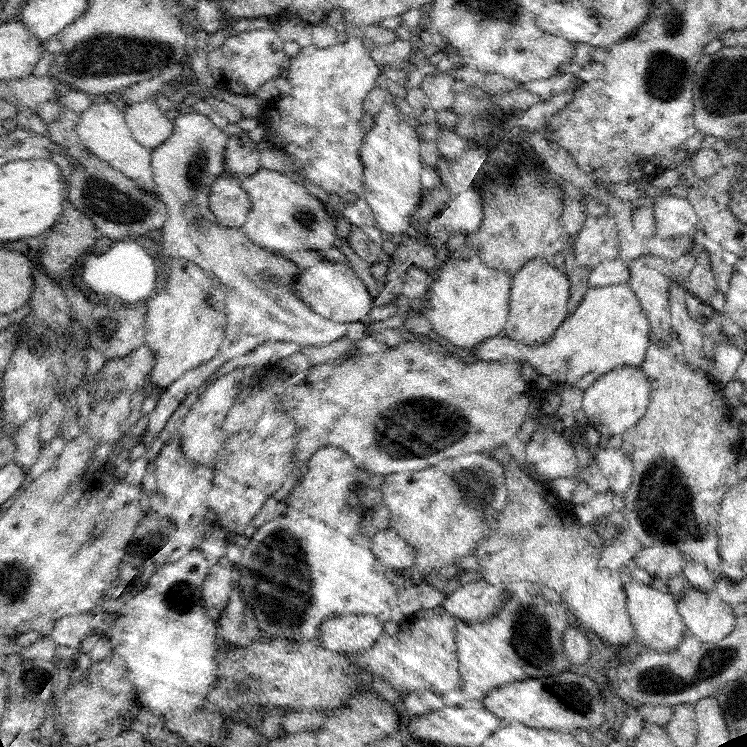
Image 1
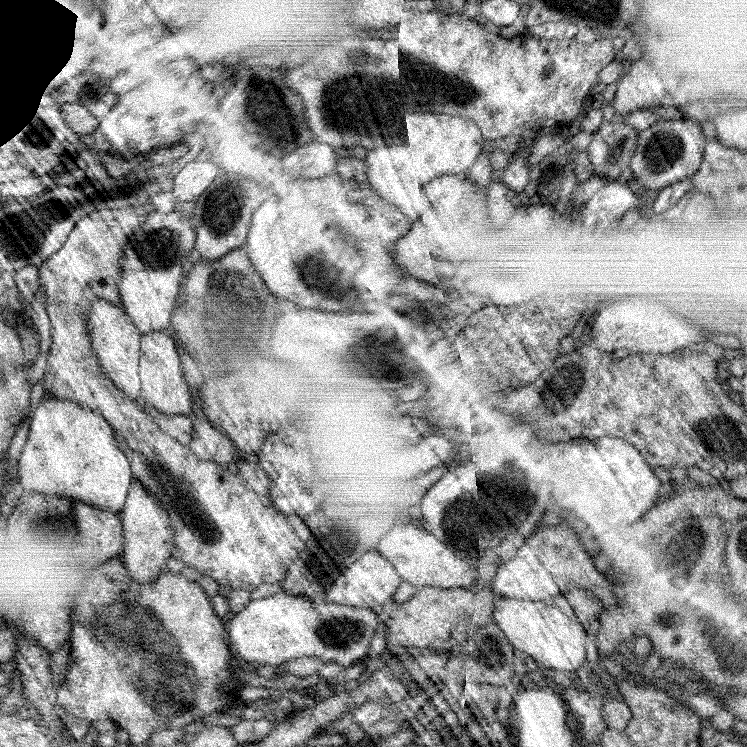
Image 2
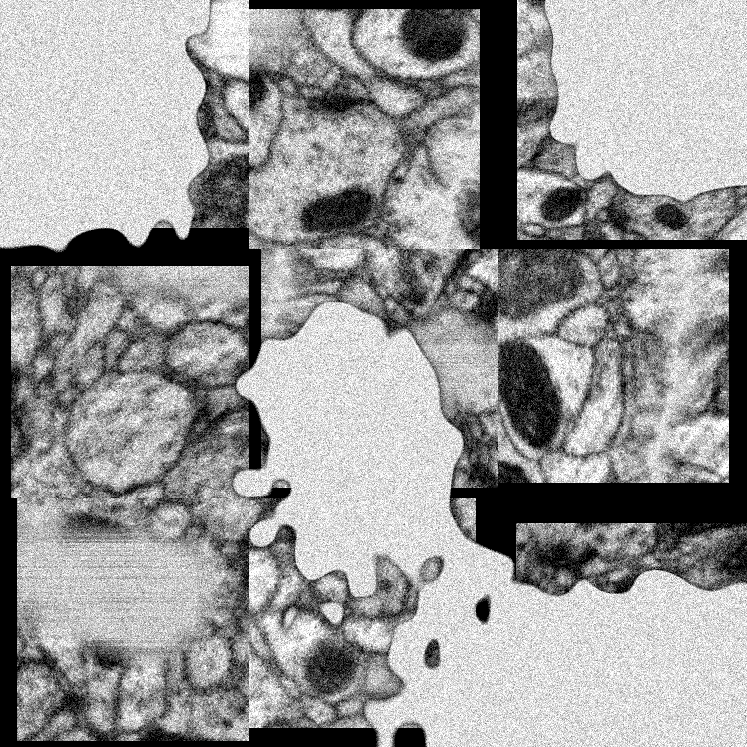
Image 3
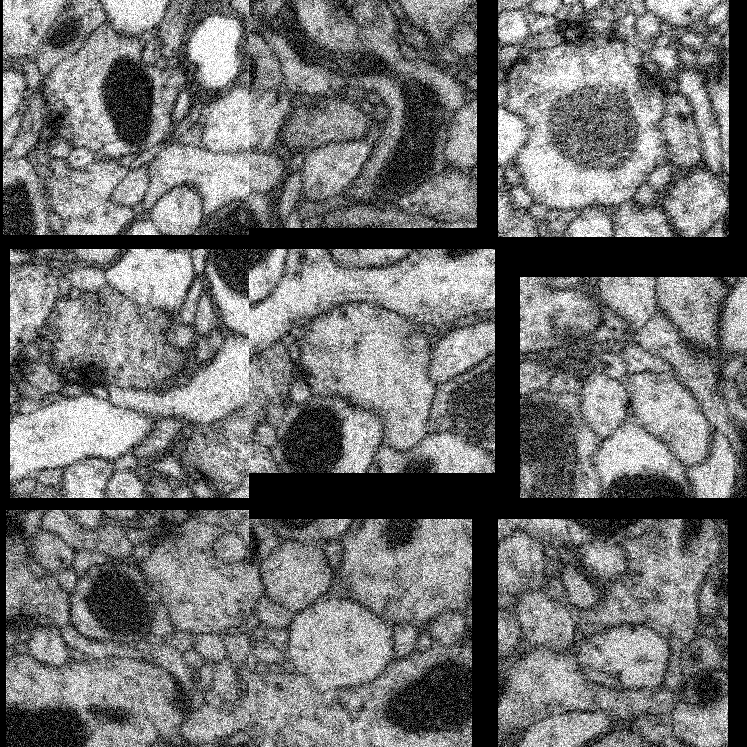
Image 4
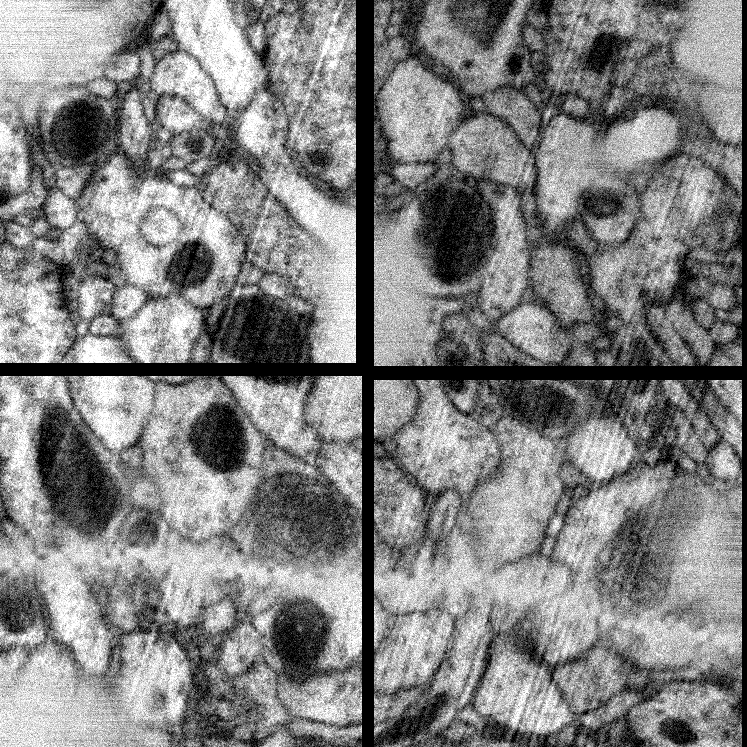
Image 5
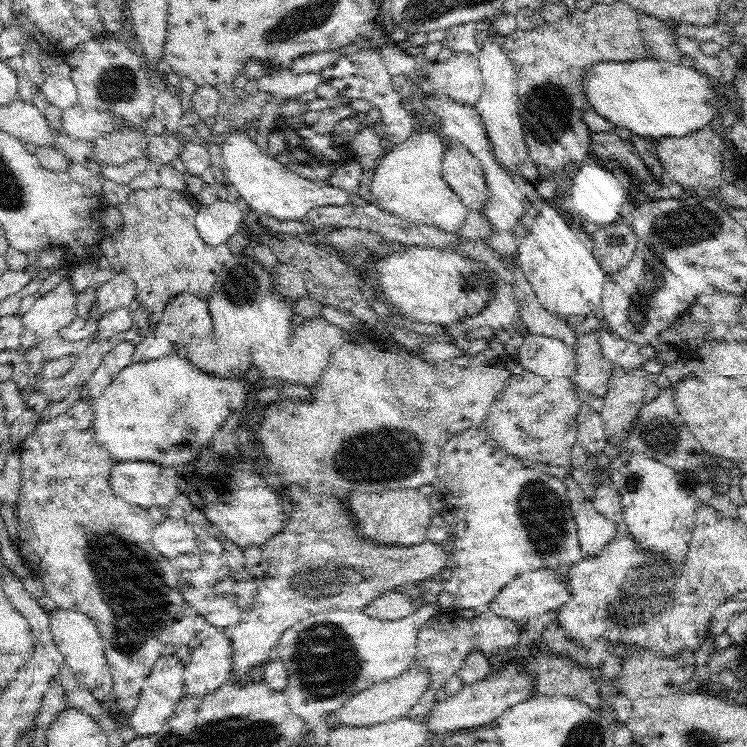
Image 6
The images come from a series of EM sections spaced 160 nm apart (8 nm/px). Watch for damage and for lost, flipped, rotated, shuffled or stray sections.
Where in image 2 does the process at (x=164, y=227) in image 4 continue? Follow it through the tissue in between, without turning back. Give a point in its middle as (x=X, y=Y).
(x=554, y=559)

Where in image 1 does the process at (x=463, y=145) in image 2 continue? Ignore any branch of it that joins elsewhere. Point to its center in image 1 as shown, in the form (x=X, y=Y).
(x=605, y=330)

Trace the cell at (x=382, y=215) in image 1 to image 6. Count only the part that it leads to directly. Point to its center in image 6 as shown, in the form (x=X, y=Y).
(x=272, y=191)

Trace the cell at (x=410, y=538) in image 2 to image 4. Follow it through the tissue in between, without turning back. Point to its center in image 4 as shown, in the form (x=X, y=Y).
(x=222, y=180)

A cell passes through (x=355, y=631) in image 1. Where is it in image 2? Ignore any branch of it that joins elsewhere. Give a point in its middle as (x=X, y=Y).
(x=148, y=538)

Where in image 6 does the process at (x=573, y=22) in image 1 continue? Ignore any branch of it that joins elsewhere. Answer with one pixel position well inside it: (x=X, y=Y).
(x=81, y=125)

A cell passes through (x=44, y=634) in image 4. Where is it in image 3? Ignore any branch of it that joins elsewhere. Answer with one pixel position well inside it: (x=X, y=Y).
(x=253, y=577)

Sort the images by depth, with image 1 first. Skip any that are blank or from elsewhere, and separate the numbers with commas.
1, 6, 3, 4, 5, 2

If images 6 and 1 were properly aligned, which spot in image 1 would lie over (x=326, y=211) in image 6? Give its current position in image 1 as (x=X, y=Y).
(x=354, y=195)

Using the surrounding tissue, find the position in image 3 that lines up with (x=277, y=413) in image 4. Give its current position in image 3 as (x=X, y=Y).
(x=275, y=68)

